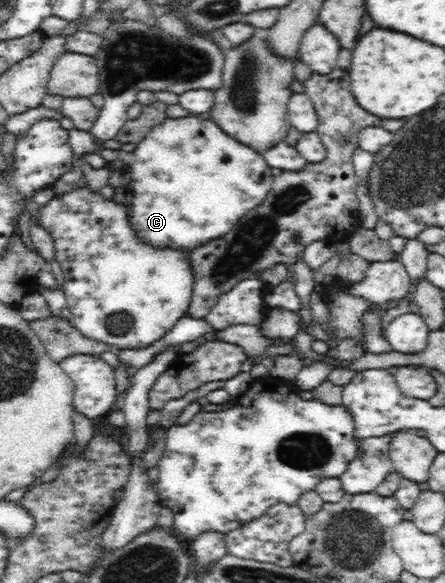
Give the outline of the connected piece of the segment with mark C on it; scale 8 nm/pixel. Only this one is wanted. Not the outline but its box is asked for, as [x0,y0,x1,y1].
[118,115,274,249]

